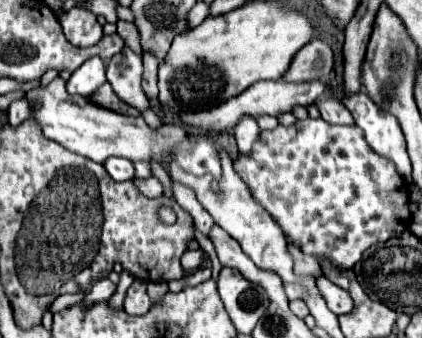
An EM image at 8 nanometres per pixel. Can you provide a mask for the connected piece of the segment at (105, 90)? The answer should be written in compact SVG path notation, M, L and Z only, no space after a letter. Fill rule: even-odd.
M104 82L92 96L90 96L92 102L96 102L98 106L104 106L112 112L120 112L120 98L116 96L116 92L112 90L112 86L108 82Z

